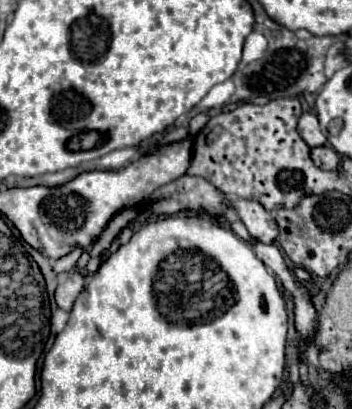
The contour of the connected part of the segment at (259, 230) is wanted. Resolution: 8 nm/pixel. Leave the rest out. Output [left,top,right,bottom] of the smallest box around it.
[228,200,278,244]

